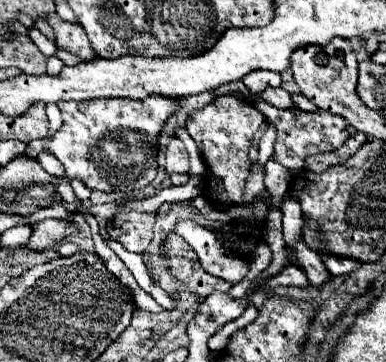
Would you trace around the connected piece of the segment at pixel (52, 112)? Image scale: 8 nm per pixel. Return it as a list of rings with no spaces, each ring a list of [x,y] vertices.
[[[47,104],[47,118],[49,118],[49,136],[47,138],[51,138],[55,134],[55,130],[61,128],[61,114],[55,104]]]

